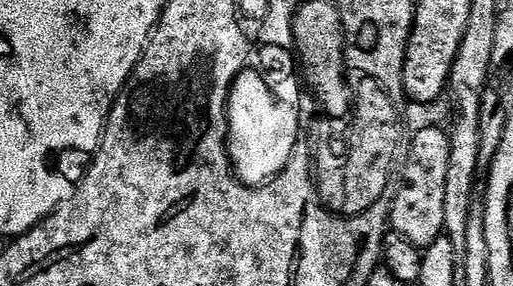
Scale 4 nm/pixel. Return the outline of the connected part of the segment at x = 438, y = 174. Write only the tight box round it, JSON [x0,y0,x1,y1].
[390,127,453,249]

